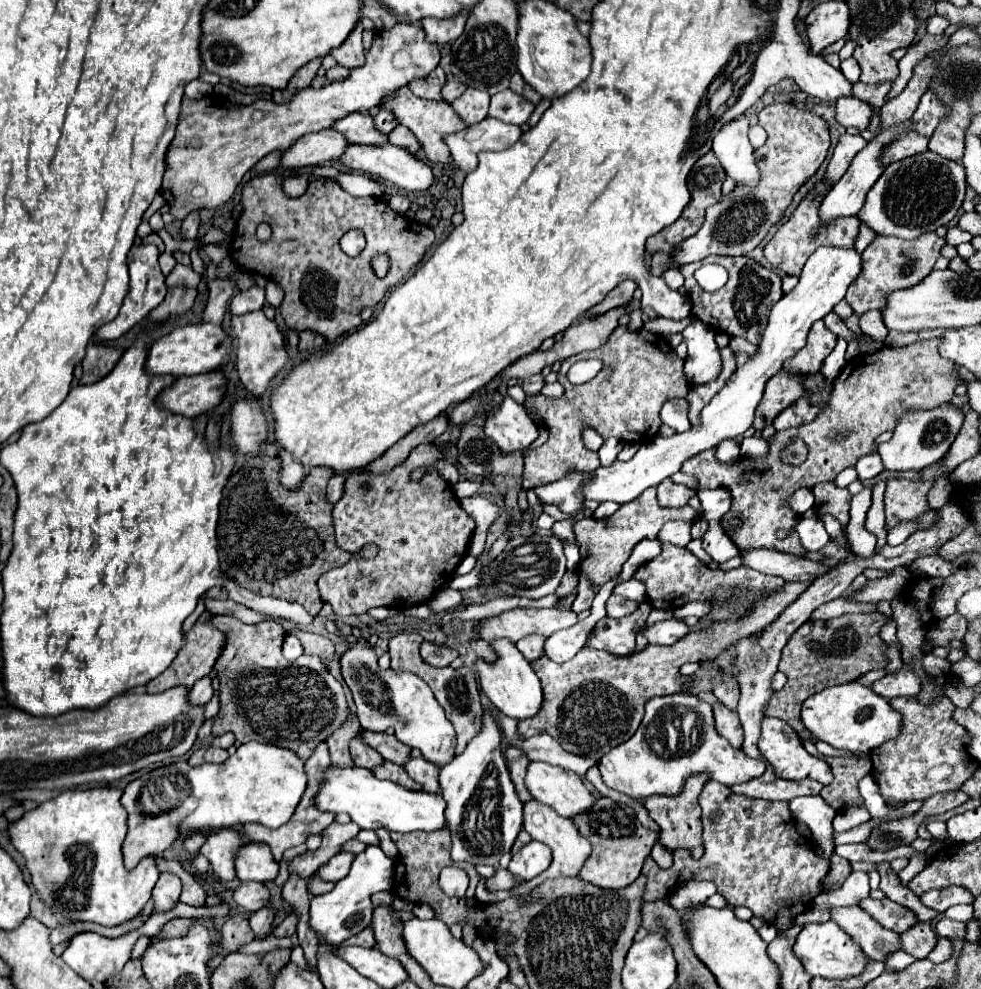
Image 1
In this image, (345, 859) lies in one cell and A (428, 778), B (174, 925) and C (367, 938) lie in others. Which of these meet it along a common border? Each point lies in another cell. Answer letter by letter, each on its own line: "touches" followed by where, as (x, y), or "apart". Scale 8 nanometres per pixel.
A: apart
B: apart
C: apart

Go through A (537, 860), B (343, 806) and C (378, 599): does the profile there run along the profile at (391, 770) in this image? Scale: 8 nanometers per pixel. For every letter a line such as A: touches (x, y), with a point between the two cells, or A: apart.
A: apart
B: touches (395, 782)
C: apart

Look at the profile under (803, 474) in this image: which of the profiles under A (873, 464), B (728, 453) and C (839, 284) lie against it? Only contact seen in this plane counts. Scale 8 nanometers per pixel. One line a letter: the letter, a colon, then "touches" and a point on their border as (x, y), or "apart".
A: touches (862, 455)
B: touches (723, 462)
C: touches (694, 454)

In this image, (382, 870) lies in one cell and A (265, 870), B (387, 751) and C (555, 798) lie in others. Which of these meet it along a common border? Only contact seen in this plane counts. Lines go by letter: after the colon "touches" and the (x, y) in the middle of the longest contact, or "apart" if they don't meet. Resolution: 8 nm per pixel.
A: apart
B: apart
C: apart

